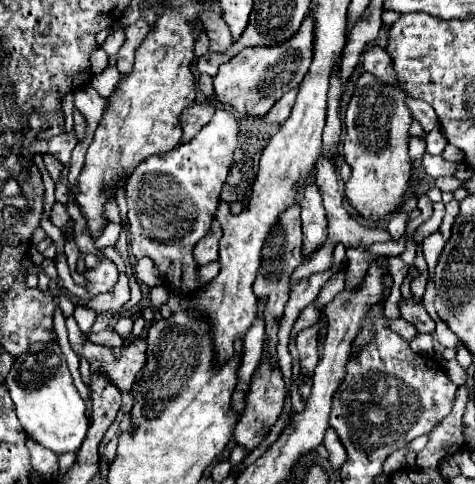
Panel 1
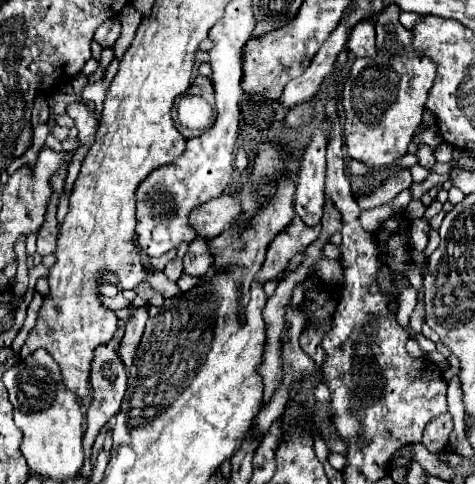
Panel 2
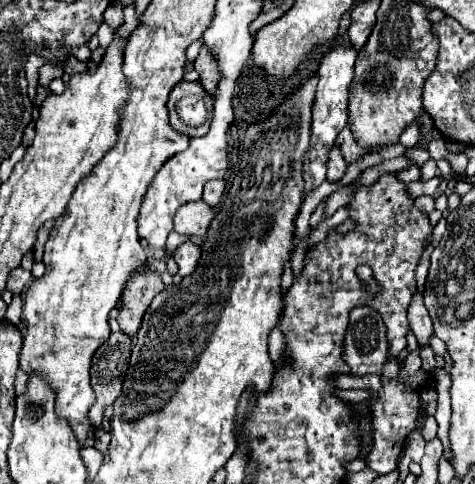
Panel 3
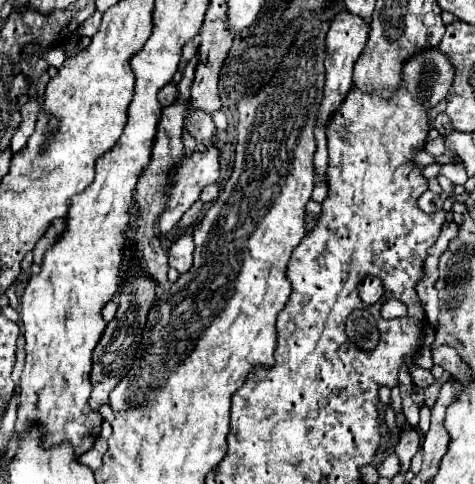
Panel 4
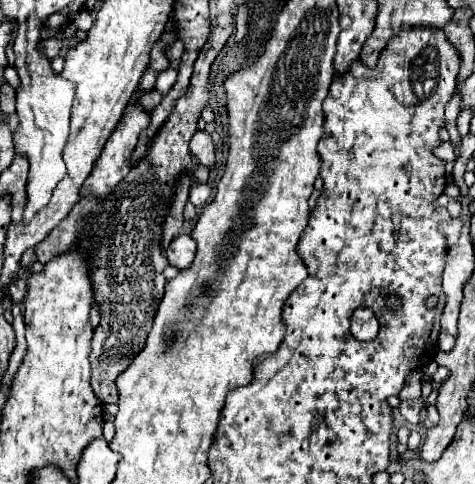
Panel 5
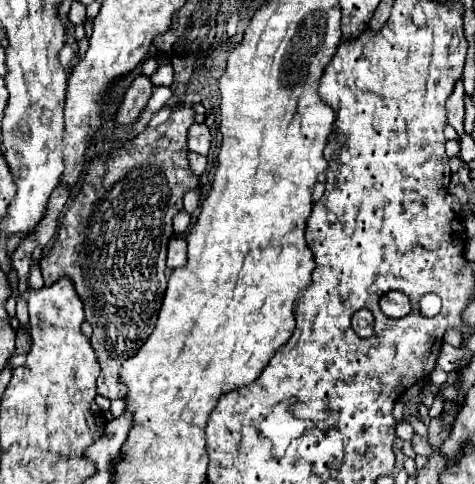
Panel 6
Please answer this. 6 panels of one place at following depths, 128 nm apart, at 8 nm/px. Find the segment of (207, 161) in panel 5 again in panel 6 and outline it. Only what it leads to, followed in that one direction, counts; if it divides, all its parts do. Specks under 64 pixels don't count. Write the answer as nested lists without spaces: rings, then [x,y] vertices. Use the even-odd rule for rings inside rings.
[[[192,124],[188,130],[187,147],[189,151],[198,152],[198,154],[208,154],[210,150],[210,132],[206,124]]]

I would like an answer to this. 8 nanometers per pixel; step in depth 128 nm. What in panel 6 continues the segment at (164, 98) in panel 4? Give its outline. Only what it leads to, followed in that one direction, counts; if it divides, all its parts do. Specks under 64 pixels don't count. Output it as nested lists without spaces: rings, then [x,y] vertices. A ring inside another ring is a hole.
[[[144,74],[134,76],[130,88],[126,90],[122,108],[116,112],[114,126],[116,128],[126,128],[126,126],[134,124],[134,120],[138,118],[138,114],[142,112],[142,108],[150,100],[150,96],[152,96],[152,82],[150,82],[150,78],[144,76]]]

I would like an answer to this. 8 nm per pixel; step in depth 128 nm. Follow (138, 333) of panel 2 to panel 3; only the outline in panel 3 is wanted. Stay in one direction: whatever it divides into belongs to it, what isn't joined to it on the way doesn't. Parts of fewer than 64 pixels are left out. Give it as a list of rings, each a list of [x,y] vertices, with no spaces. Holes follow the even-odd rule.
[[[150,266],[136,268],[136,272],[132,272],[132,276],[128,278],[128,284],[124,286],[122,298],[120,298],[122,332],[126,332],[128,336],[134,336],[138,332],[146,308],[150,306],[152,298],[158,292],[162,292],[164,288],[166,286],[164,286],[160,274],[156,270],[152,270]]]

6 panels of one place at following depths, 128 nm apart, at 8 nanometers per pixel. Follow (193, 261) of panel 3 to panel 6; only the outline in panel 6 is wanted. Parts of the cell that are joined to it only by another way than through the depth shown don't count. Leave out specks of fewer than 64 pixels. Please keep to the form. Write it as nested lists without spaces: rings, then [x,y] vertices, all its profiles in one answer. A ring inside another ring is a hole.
[[[170,238],[168,242],[168,268],[178,268],[186,264],[186,240],[184,238]]]

